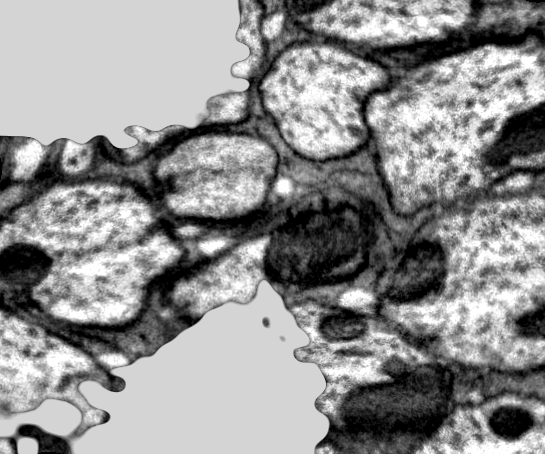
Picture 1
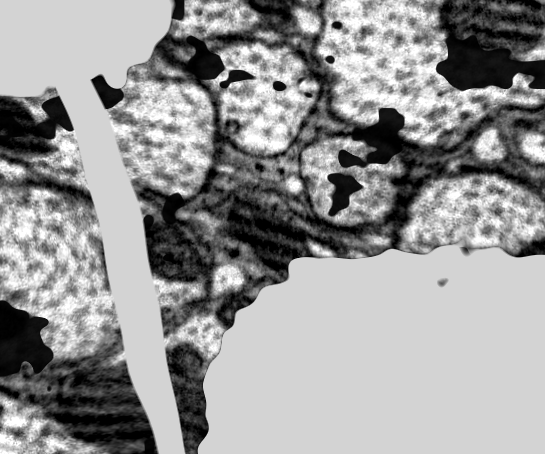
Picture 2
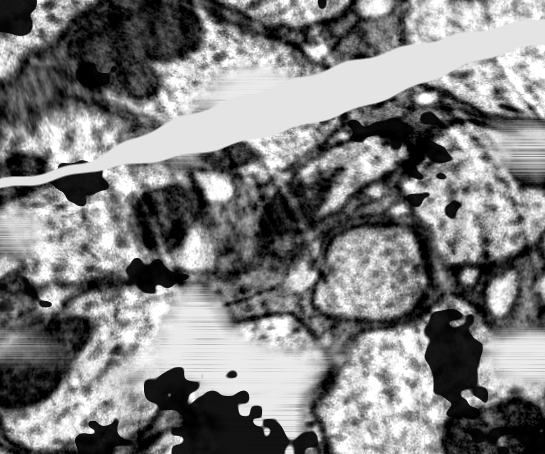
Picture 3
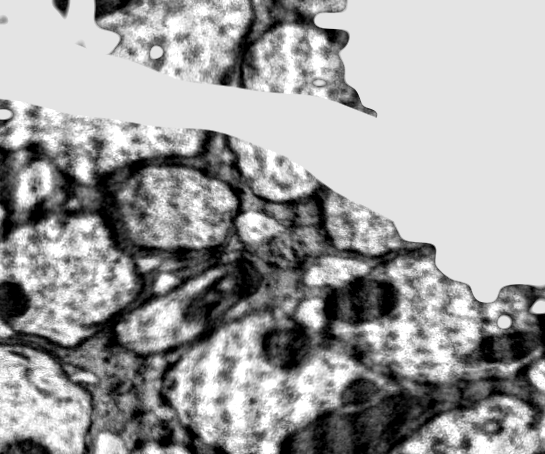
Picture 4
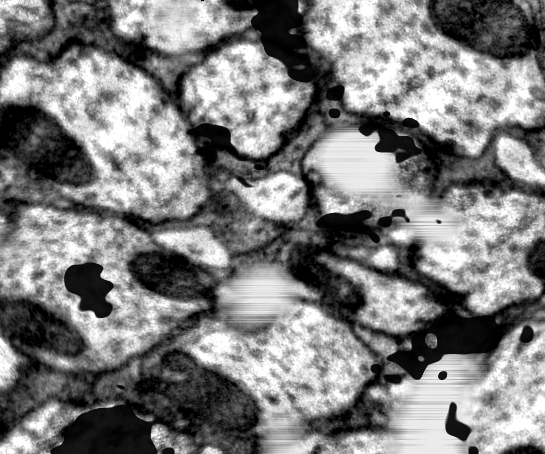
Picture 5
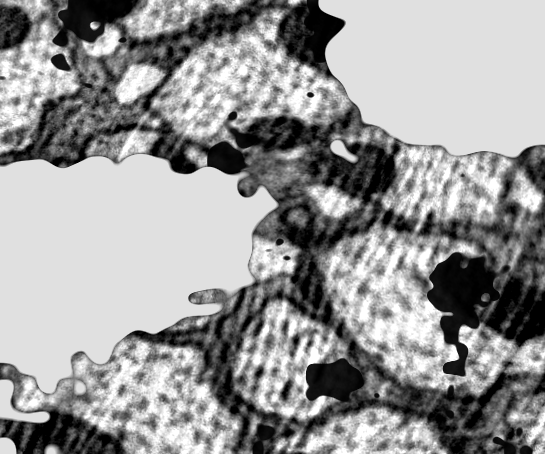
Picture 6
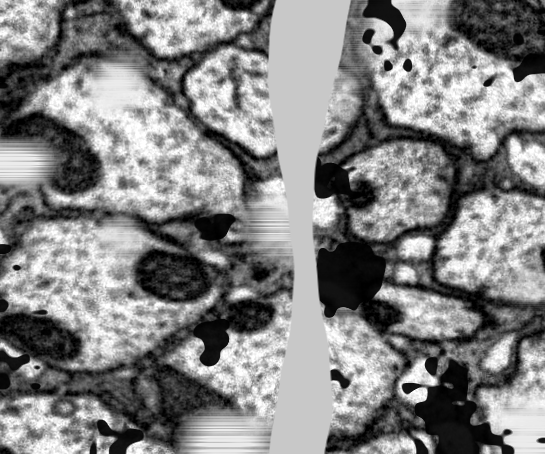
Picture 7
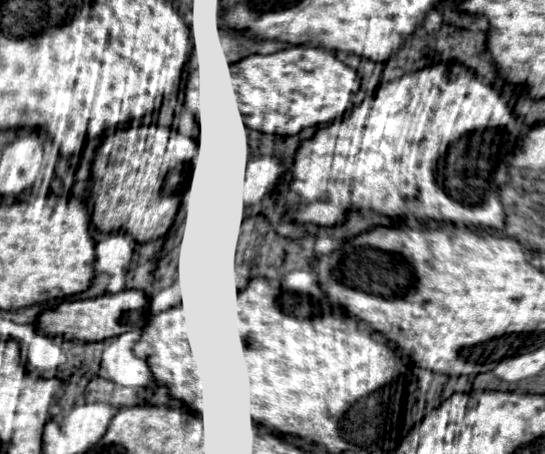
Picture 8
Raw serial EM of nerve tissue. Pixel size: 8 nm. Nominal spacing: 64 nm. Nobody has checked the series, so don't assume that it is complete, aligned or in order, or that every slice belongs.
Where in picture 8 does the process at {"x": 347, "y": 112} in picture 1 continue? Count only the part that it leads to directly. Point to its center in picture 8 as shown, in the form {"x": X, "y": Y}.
{"x": 274, "y": 94}

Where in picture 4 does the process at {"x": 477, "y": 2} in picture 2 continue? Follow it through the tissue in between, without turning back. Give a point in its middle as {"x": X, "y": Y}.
{"x": 128, "y": 31}

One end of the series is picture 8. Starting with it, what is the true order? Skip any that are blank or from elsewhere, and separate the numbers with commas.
8, 7, 6, 5, 4, 3, 2, 1

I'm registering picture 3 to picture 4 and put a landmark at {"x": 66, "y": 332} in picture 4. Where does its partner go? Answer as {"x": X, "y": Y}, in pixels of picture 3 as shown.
{"x": 472, "y": 138}

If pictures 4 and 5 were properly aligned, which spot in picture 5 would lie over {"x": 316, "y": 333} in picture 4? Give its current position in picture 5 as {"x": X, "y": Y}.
{"x": 212, "y": 308}

